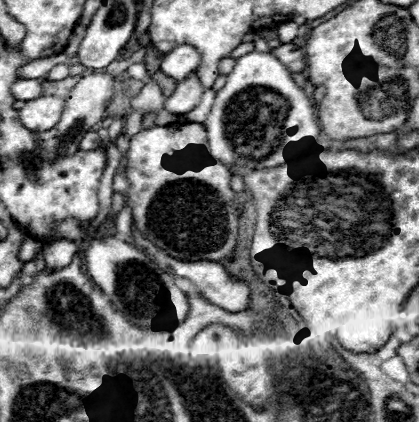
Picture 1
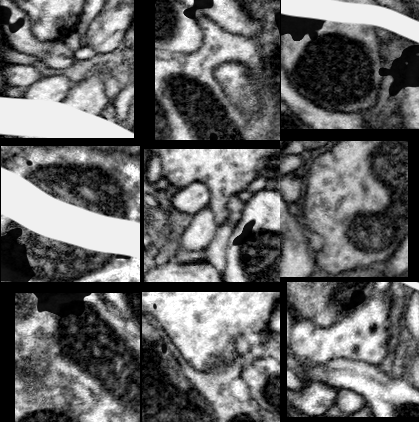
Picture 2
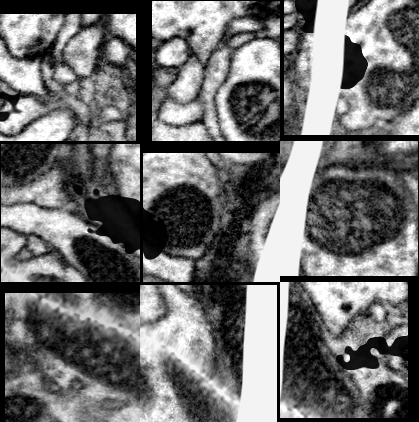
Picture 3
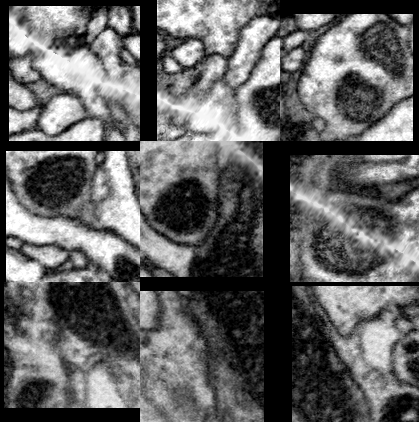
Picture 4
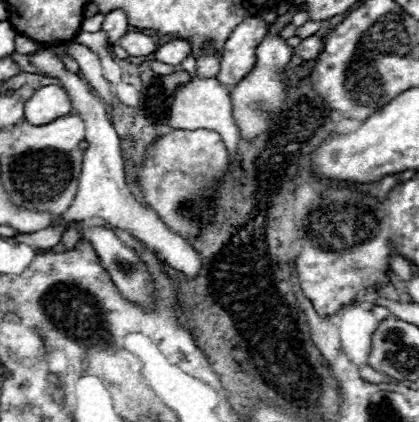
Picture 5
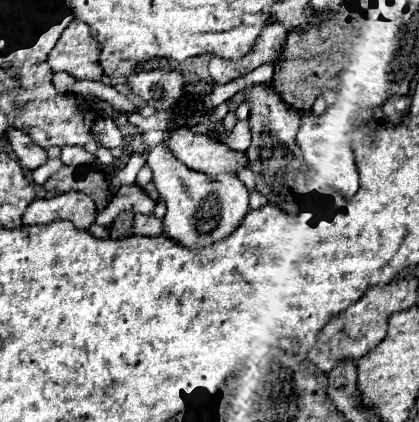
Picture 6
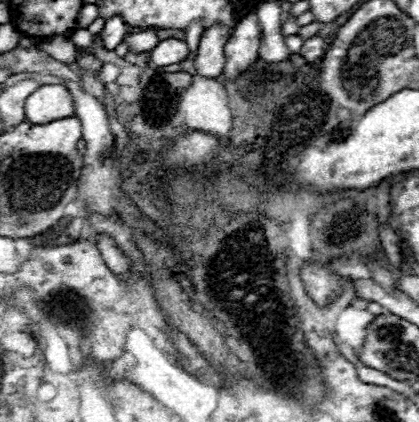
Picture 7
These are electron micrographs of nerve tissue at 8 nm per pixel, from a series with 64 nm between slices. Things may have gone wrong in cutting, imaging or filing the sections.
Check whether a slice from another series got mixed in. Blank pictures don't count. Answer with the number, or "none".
6

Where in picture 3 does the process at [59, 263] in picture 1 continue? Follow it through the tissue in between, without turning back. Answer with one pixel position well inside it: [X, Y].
[34, 244]

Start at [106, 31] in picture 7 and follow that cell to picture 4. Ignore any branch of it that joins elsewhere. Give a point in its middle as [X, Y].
[120, 17]

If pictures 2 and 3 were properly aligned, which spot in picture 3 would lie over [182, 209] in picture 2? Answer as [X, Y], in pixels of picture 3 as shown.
[168, 67]

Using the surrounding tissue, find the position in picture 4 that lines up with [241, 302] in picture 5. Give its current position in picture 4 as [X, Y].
[230, 315]

